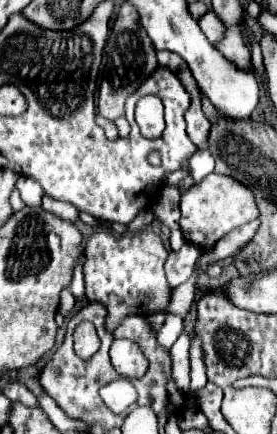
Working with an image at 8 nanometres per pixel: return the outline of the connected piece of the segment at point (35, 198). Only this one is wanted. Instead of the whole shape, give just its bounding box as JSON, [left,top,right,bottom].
[16,175,43,207]

